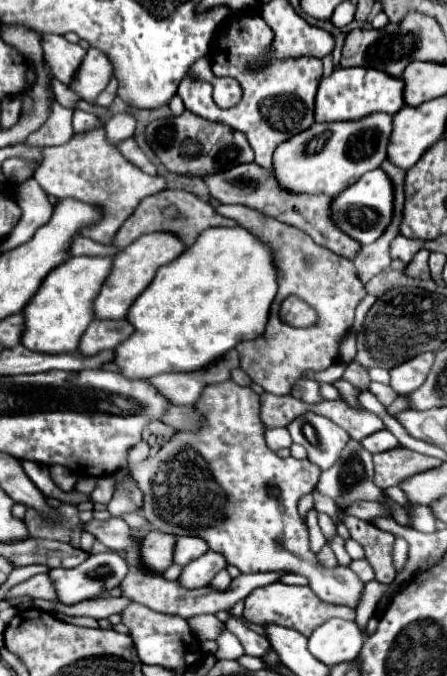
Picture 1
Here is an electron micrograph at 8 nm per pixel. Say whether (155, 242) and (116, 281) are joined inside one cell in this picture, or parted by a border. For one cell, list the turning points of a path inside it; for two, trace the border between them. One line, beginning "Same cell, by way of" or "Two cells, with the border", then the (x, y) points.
Same cell, by way of (140, 266)

